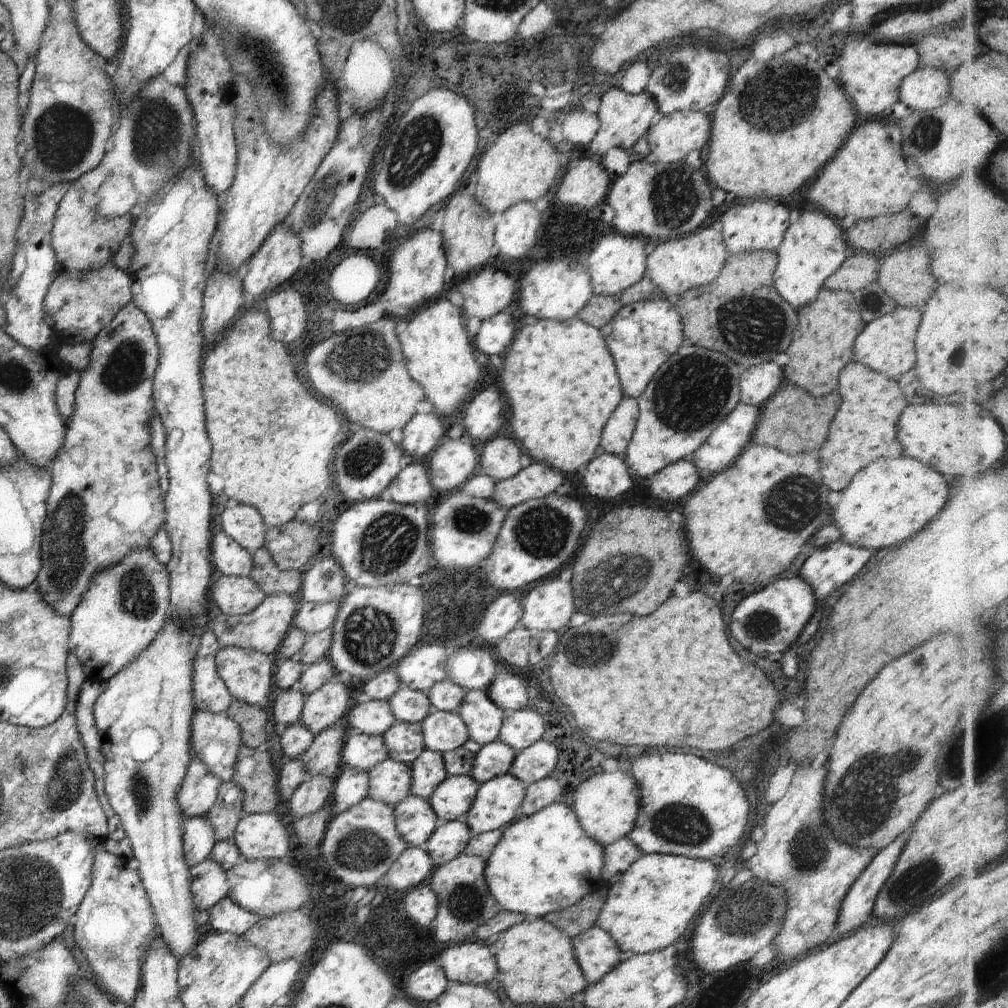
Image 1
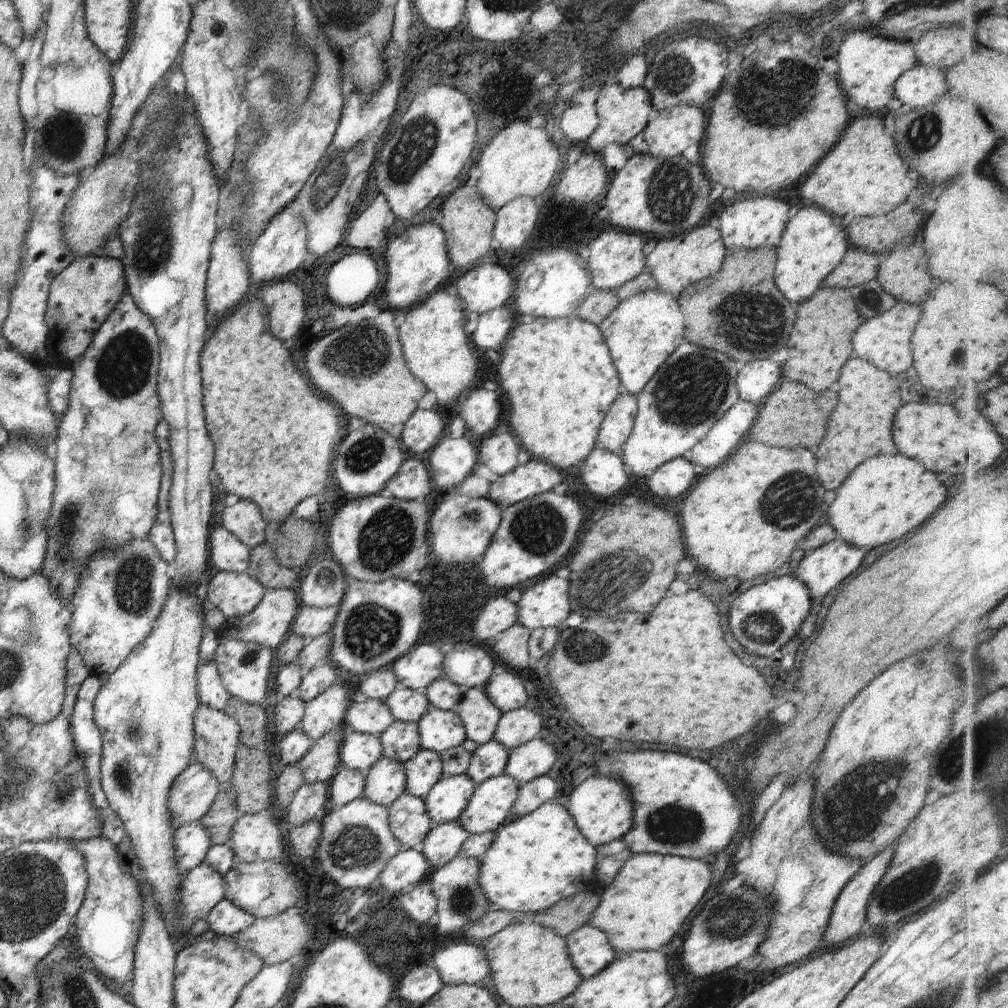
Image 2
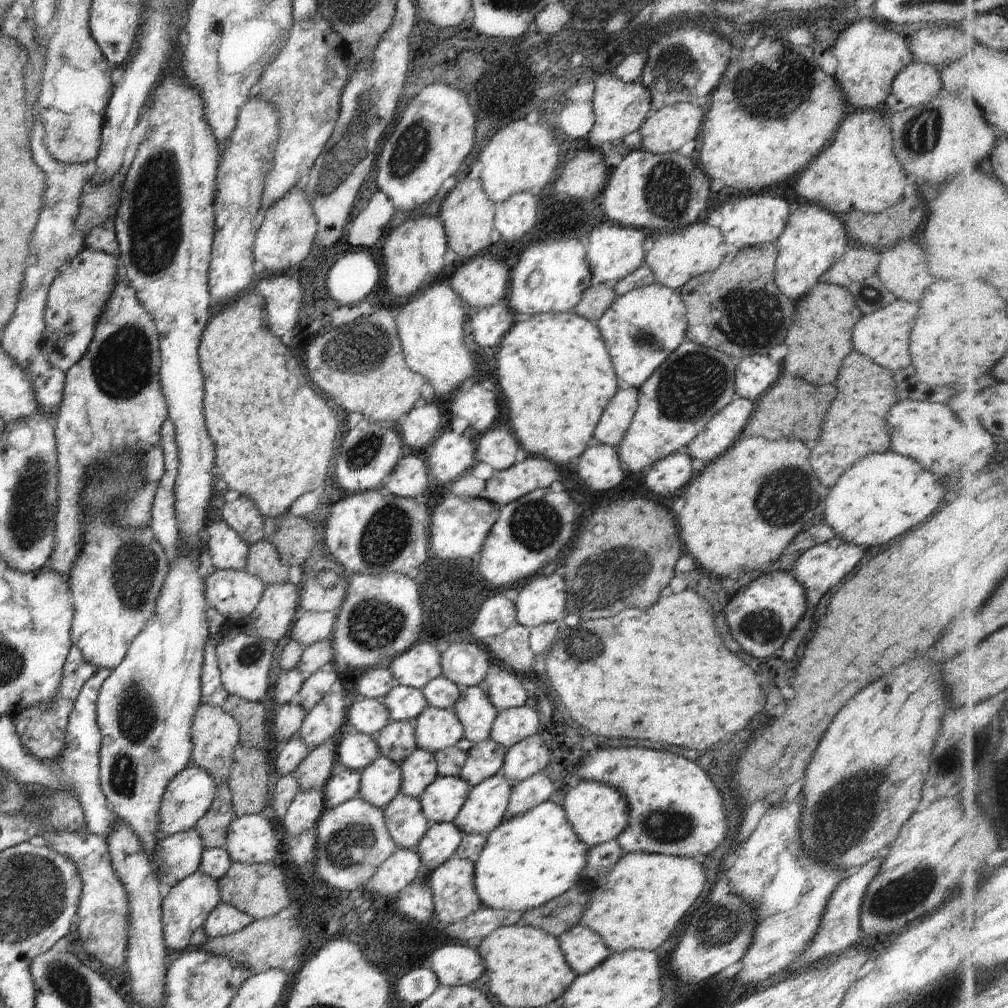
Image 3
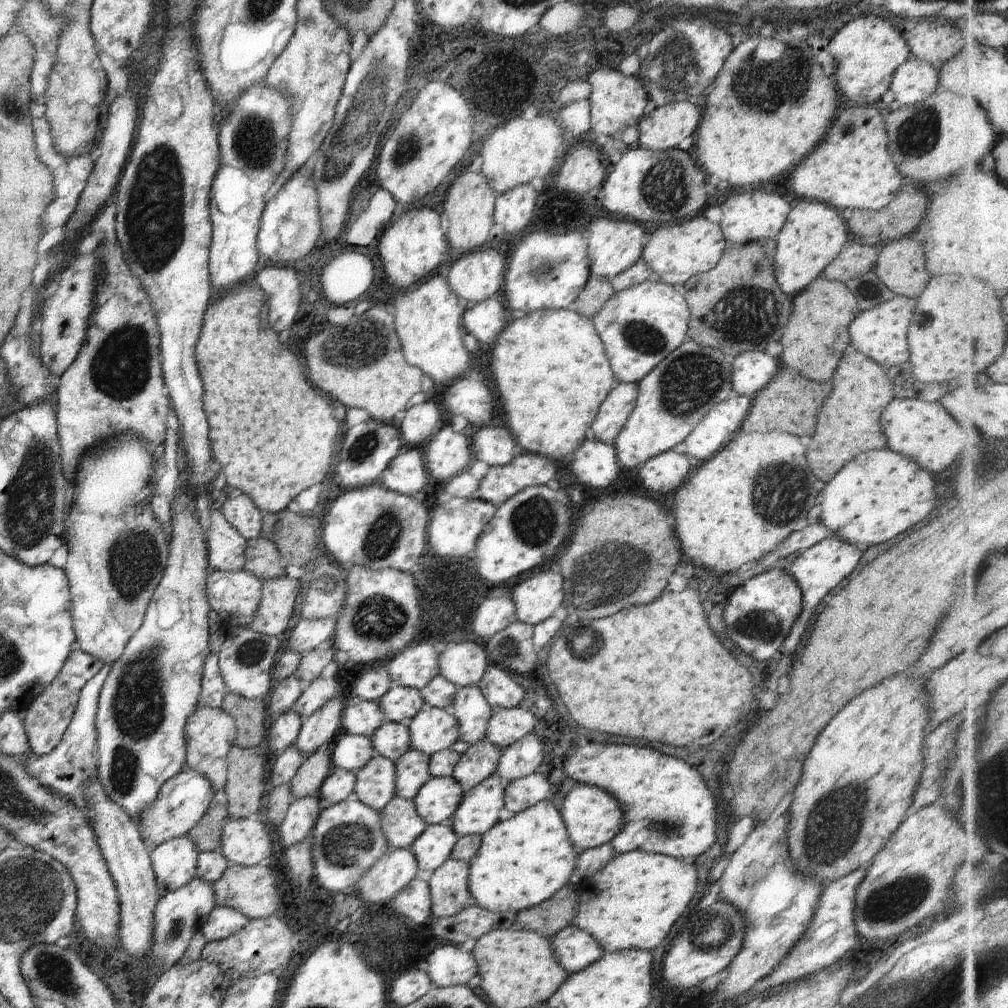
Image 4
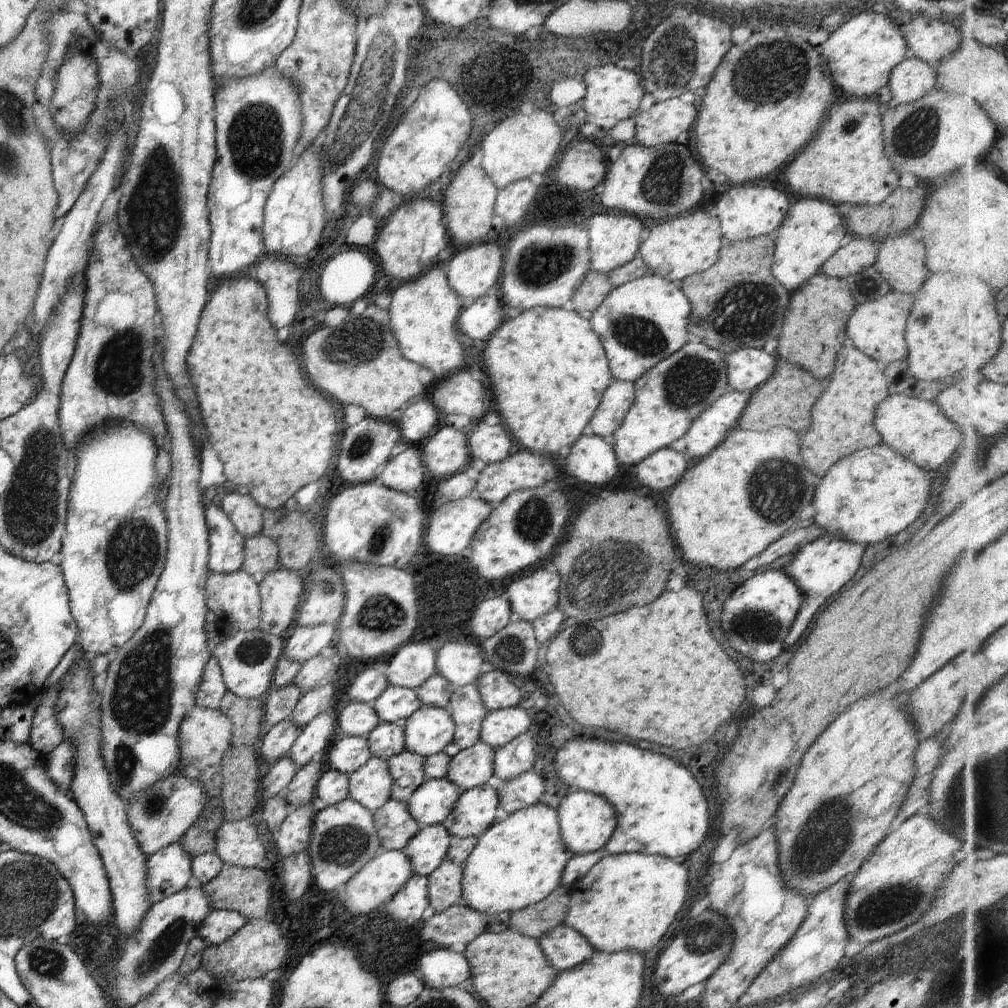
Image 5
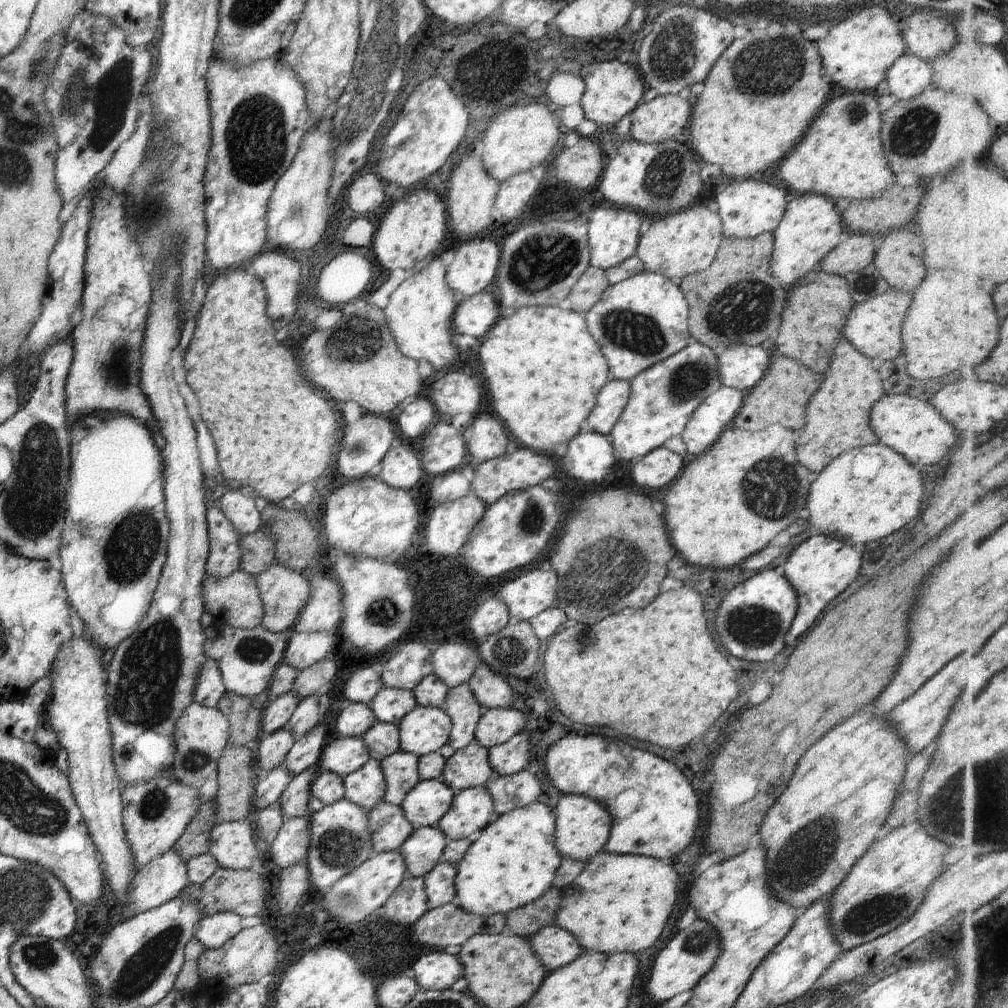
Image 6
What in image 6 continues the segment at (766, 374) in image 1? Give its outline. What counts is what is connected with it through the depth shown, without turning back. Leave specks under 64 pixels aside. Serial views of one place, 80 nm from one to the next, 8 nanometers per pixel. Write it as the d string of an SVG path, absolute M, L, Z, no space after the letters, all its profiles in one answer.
M744 344L716 348L718 374L723 387L749 392L762 380L770 366L770 352L761 347Z

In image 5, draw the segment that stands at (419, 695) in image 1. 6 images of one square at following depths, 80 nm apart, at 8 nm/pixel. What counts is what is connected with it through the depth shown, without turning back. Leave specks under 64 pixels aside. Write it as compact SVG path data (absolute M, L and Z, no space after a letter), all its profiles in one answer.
M388 685L386 690L369 702L378 713L381 723L403 723L418 708L421 702L414 689Z

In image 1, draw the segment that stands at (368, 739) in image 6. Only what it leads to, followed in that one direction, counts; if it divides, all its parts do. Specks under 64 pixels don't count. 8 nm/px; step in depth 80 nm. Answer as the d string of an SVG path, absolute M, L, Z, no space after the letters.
M398 721L381 734L389 752L389 758L404 764L416 760L426 749L420 723Z

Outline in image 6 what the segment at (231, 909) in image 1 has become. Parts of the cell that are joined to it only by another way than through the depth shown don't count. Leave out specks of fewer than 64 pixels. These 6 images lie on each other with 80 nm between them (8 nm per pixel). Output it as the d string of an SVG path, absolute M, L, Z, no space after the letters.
M220 912L203 917L196 924L194 937L204 949L222 948L228 940L232 940L242 929L242 918L232 912Z

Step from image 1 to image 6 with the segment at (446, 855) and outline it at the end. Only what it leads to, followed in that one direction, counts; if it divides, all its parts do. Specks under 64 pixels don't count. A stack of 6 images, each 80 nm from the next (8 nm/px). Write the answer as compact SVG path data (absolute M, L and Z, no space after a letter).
M437 825L414 829L397 851L404 858L407 876L425 878L440 863L442 852L450 841Z

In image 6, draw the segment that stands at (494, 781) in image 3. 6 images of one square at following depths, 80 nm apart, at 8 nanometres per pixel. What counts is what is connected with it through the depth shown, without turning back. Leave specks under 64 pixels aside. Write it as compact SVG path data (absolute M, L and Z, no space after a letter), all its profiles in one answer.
M475 787L454 796L452 806L437 826L454 841L479 834L495 818L494 802L487 788Z

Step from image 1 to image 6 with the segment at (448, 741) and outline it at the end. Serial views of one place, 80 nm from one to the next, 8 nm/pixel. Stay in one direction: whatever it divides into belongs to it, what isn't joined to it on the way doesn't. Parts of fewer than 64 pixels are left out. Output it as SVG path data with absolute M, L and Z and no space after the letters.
M417 705L400 720L400 751L422 757L438 750L450 740L451 719L444 709Z

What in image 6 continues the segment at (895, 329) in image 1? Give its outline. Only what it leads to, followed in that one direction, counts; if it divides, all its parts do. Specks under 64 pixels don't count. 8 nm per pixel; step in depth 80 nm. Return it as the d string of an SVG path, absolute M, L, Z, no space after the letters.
M890 287L883 294L878 294L866 302L856 303L844 326L845 340L849 341L863 356L878 361L880 364L903 359L902 324L912 304L910 294L912 293Z

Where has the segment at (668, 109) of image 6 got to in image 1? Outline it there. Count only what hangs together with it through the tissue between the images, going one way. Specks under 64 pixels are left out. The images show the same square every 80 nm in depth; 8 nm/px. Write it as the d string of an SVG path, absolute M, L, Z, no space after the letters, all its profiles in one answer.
M676 111L669 115L659 116L646 131L646 140L650 148L650 159L664 164L684 161L686 155L694 150L701 150L709 141L711 121L703 111Z

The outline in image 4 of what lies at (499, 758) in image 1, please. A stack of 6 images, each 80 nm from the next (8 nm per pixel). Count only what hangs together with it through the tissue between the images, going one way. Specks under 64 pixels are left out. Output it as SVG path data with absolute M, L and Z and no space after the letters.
M481 740L459 756L452 777L462 785L464 792L495 774L501 750L487 740Z

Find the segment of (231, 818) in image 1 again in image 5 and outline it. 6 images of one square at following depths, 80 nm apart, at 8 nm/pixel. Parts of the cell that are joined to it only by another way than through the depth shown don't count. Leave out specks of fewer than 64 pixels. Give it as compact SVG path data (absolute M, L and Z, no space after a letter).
M221 796L207 800L199 816L178 844L191 856L215 852L215 830L224 822Z

